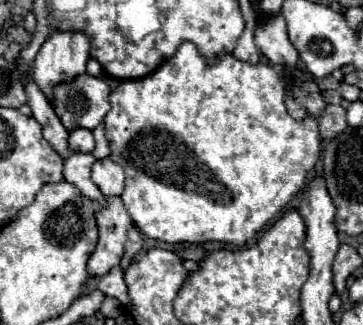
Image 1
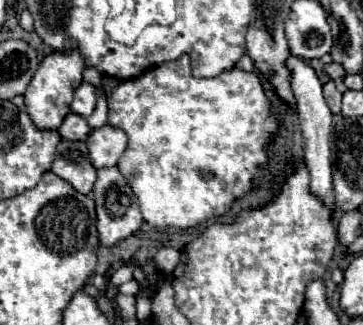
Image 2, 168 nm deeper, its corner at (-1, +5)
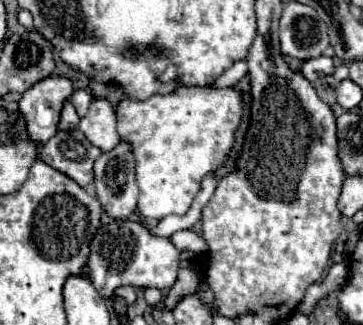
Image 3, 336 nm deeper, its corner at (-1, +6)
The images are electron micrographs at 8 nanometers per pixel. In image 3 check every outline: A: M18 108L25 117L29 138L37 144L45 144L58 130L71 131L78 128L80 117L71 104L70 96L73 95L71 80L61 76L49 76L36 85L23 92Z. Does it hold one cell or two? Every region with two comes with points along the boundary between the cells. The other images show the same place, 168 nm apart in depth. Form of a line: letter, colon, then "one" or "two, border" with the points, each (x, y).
A: two, border (69, 99), (61, 106), (57, 123), (58, 129)

